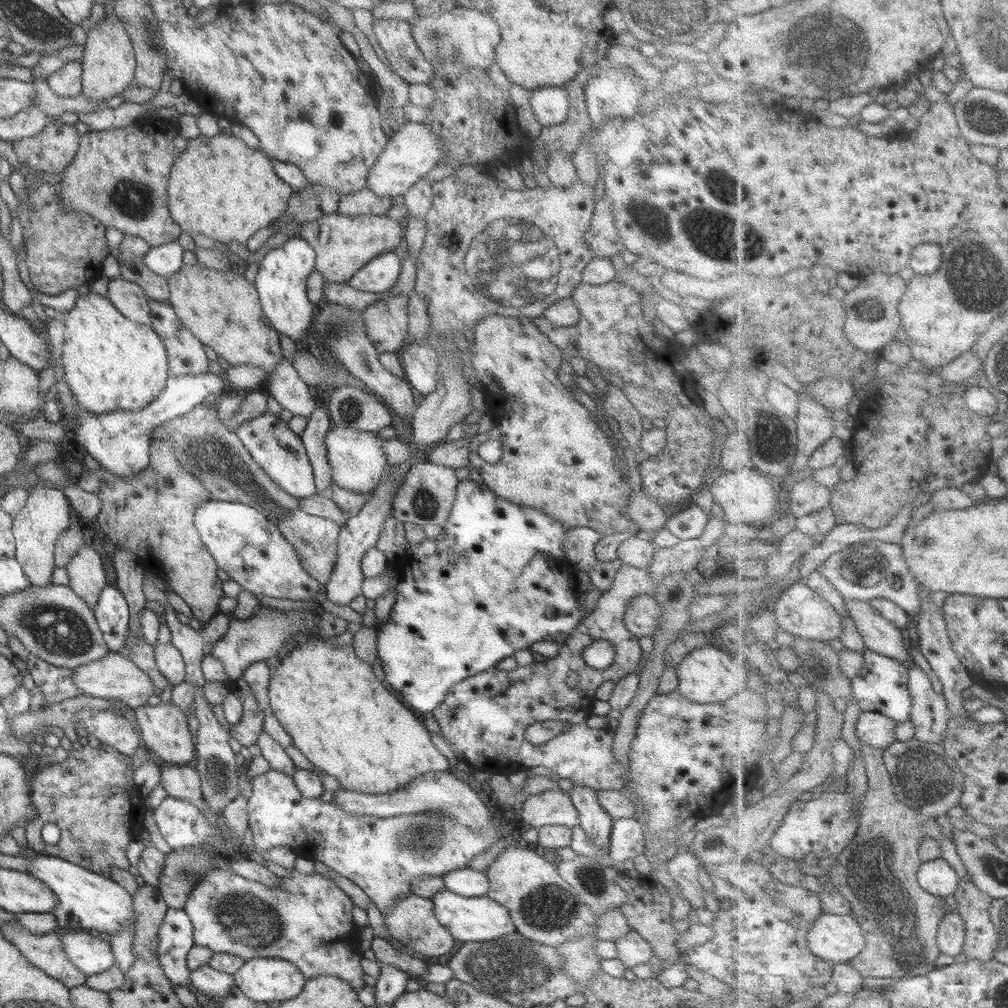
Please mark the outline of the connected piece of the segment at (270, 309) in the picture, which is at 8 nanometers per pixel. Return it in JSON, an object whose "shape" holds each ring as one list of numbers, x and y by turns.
{"shape":[[290,237,282,246,270,250,255,277,258,300,262,305,264,316,268,318,272,328,279,334,289,336,294,342,302,340,313,325,313,316,318,307,309,301,306,279,315,270,316,254,312,246,302,237]]}

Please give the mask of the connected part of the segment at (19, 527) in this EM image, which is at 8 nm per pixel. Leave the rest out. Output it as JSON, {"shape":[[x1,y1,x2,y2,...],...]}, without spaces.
{"shape":[[35,482,28,486,28,500,24,508,13,517,13,535,15,538,15,559,22,565,24,574,31,585,48,586,52,583,55,569,55,544,57,538,70,525,70,505,67,496,60,488,52,488]]}

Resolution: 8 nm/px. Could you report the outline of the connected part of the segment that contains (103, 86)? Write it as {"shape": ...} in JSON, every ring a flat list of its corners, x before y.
{"shape":[[107,15,97,22,95,28,87,31,87,39,80,58,83,73,81,76,82,92,93,102,115,99,135,82,137,62,132,41,124,30,123,22,115,15]]}

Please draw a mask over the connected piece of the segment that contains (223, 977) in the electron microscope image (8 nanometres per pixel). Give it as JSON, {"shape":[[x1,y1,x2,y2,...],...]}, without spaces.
{"shape":[[208,964,189,971,189,979,192,989,197,988,212,999,224,996,235,984,233,975,218,972]]}

